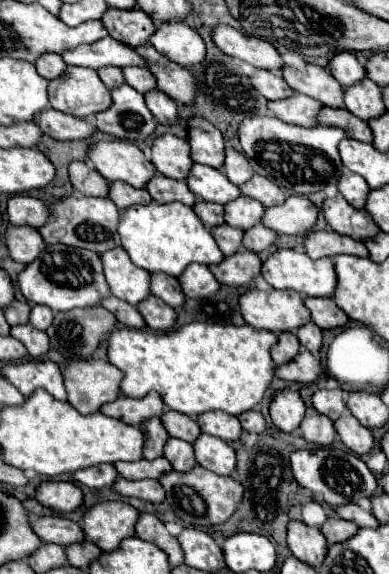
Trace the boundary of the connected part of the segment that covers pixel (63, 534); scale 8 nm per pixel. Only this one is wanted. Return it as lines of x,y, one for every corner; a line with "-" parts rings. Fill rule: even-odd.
59,515
41,517
39,521
35,521
31,525
43,543
55,543
61,547
69,547
69,543
83,543
85,541
85,533
81,531
81,527
75,521
59,517

